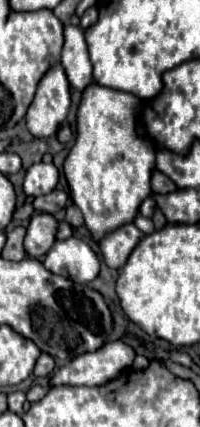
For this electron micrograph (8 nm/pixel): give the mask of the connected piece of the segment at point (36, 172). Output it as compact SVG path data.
M38 162L26 170L26 178L24 178L26 196L48 194L56 188L56 184L58 184L58 170L54 164Z

